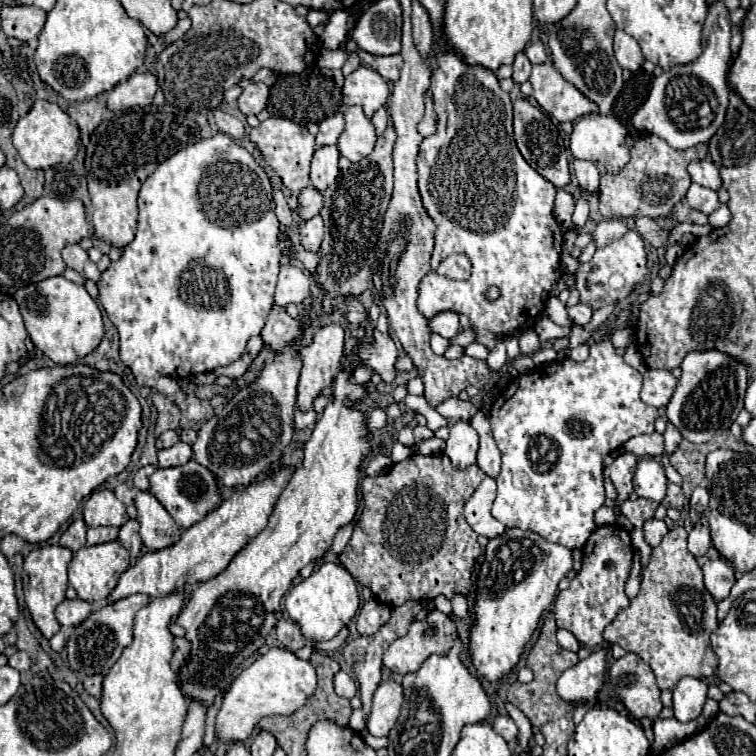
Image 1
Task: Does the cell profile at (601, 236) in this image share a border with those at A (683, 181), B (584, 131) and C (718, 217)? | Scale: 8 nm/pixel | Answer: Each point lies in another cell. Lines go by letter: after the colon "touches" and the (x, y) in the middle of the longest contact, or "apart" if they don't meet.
A: touches (617, 218)
B: apart
C: apart

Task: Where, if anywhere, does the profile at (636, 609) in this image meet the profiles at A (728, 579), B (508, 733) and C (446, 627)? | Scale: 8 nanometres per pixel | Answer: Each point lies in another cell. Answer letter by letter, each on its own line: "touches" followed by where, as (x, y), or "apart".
A: touches (706, 588)
B: apart
C: apart

